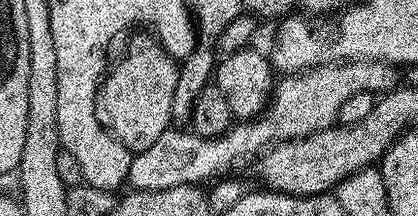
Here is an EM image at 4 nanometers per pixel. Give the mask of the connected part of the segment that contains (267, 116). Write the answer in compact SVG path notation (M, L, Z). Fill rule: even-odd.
M354 59L317 65L303 73L286 76L276 82L269 104L258 117L237 121L218 137L200 137L181 127L166 129L147 151L136 154L131 163L128 184L136 191L167 191L180 185L200 186L226 176L228 169L241 165L279 141L294 141L337 124L339 107L356 93L384 95L398 84L399 73L388 61ZM253 157L253 158L252 158ZM213 177L213 178L212 178Z

